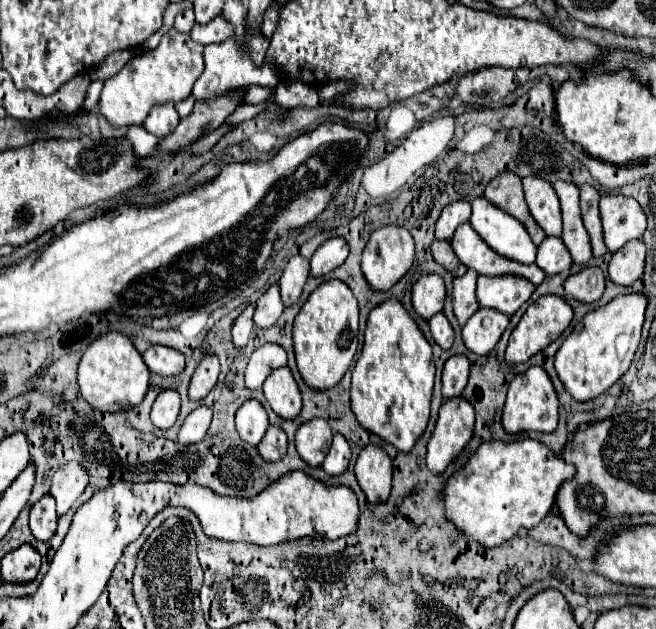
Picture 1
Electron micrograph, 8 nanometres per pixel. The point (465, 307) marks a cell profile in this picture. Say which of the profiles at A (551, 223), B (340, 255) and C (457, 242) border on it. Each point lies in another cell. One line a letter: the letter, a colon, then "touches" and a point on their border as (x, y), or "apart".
A: apart
B: apart
C: touches (474, 270)

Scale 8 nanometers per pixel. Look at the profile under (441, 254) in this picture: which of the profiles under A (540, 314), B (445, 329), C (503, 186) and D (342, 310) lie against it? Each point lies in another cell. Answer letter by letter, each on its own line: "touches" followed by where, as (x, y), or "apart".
A: apart
B: apart
C: apart
D: apart

